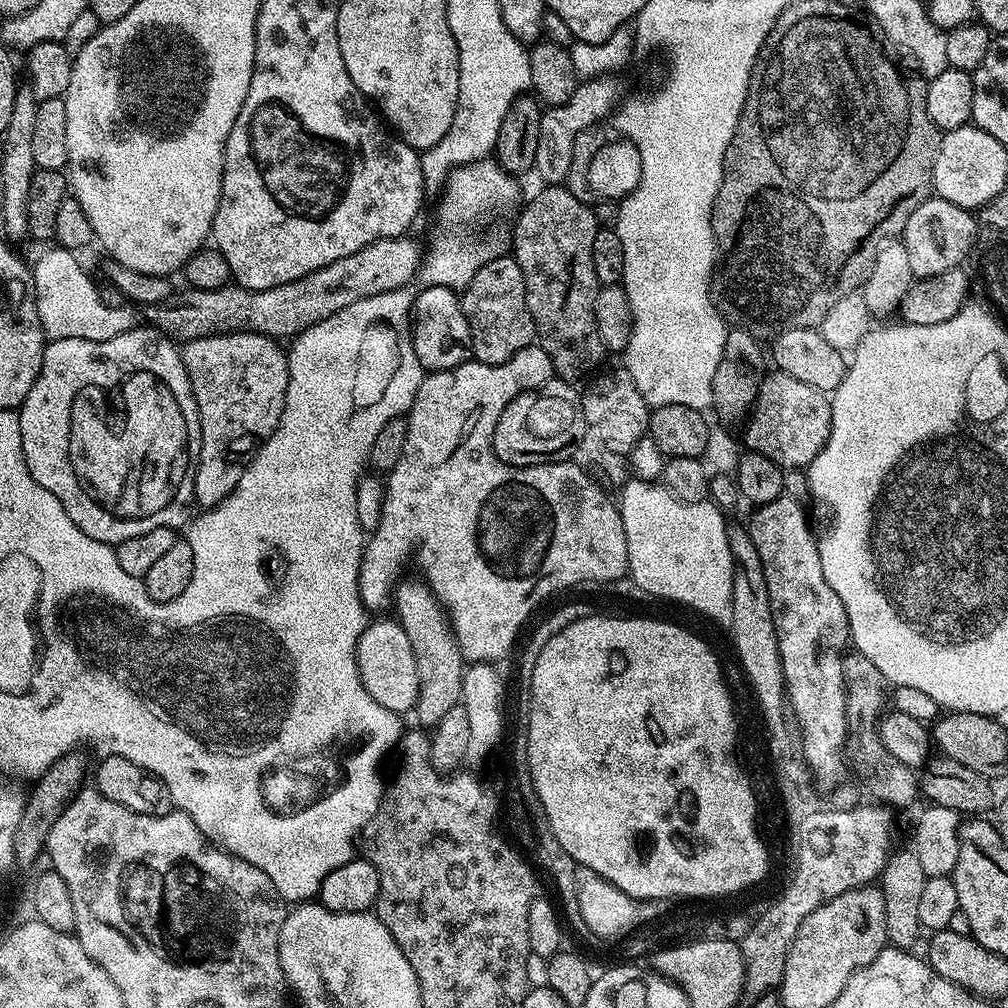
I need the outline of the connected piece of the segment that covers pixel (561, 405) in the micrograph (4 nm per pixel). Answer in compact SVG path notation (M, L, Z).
M559 378L547 380L542 386L529 388L526 392L519 392L513 400L502 410L498 422L494 426L492 435L492 449L502 462L525 468L531 464L551 464L559 461L560 456L580 435L585 435L586 427L580 410L580 399L577 389L574 390L569 381Z

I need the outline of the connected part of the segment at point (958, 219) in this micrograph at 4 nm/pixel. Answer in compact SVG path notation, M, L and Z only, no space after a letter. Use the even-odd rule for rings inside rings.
M939 198L922 201L914 214L908 216L902 233L902 243L906 246L906 255L910 258L913 277L937 276L951 268L961 267L969 259L977 235L978 220L969 209L954 206L954 202Z

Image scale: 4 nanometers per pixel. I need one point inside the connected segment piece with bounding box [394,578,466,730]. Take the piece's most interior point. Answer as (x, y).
(441, 667)

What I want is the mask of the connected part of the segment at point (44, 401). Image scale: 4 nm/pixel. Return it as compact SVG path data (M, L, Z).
M151 326L129 327L127 332L119 332L109 340L87 340L86 338L62 338L43 345L44 357L40 363L40 373L34 378L34 386L20 404L20 433L22 434L22 454L26 470L42 490L48 490L58 498L62 510L70 516L70 522L92 538L92 532L116 532L122 518L114 518L86 494L78 482L68 461L68 419L74 398L84 388L104 386L109 382L119 382L134 372L154 374L170 390L184 392L180 384L190 384L181 349L164 333Z

